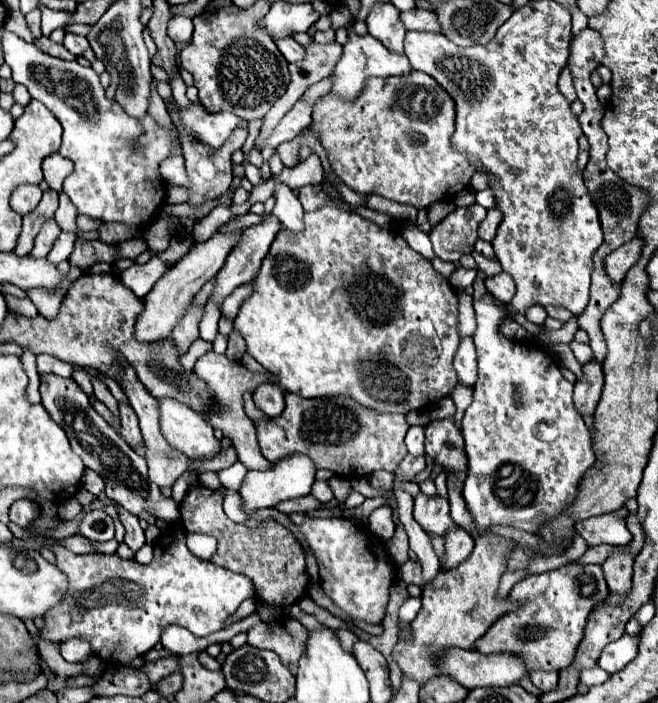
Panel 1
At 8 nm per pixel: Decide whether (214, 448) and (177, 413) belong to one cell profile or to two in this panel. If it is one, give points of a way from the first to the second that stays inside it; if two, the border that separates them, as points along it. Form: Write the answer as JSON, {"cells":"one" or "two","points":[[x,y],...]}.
{"cells":"one","points":[[212,447]]}

